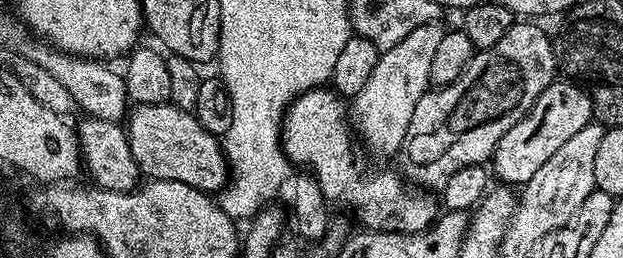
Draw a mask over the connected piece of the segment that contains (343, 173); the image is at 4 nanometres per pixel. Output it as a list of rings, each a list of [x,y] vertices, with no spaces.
[[[318,89],[302,95],[289,108],[281,128],[281,146],[285,148],[285,155],[290,164],[297,166],[298,163],[301,166],[298,168],[308,168],[330,204],[337,205],[337,202],[341,202],[354,207],[361,214],[362,228],[371,231],[400,231],[402,235],[414,235],[417,231],[431,226],[439,214],[438,196],[426,188],[410,185],[400,174],[397,176],[393,171],[377,171],[365,179],[365,163],[356,152],[358,144],[355,141],[353,144],[352,139],[355,137],[351,132],[346,100],[332,89]]]

